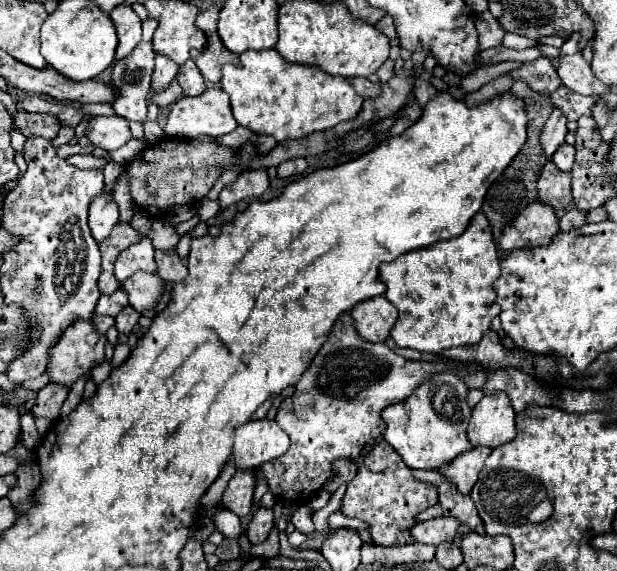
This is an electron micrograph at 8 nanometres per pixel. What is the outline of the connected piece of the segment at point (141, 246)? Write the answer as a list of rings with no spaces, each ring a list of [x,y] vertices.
[[[143,238],[135,244],[131,244],[129,248],[125,248],[117,262],[115,262],[115,276],[119,282],[123,282],[125,278],[129,278],[133,272],[143,270],[143,272],[155,272],[155,248],[151,244],[149,238]]]

